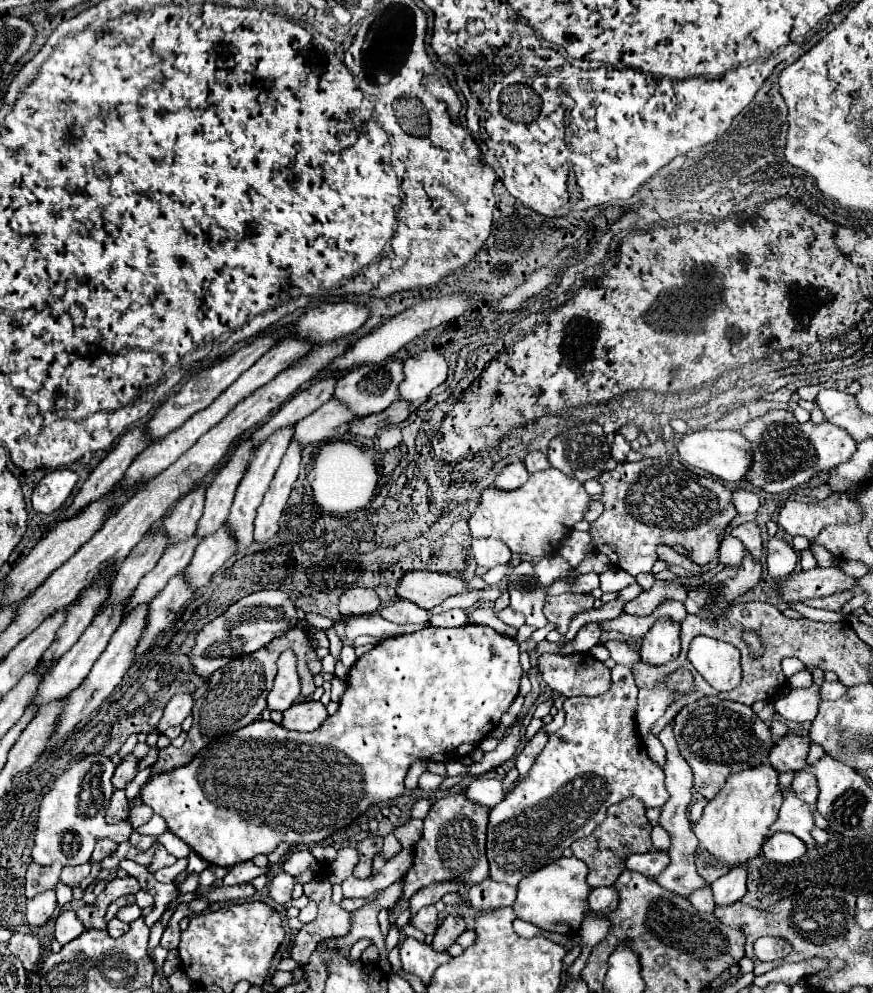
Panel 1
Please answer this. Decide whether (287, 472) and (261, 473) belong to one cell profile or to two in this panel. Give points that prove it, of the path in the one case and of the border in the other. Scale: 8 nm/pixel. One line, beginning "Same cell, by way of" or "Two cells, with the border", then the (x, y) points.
Two cells, with the border (255, 541), (253, 538), (253, 524), (258, 507), (262, 504), (266, 491), (270, 488), (272, 479), (282, 462), (282, 457), (284, 457), (292, 443)

